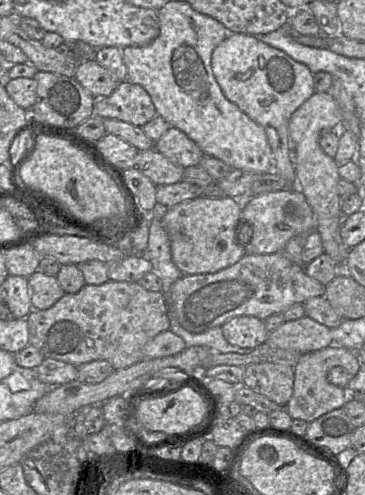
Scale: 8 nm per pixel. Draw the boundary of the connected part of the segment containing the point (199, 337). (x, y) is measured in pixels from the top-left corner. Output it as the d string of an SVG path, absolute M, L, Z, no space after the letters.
M170 314L170 329L174 334L181 337L186 346L206 346L220 353L236 352L248 353L252 349L240 348L231 345L225 338L221 326L213 327L202 333L191 333L185 330L177 320Z

